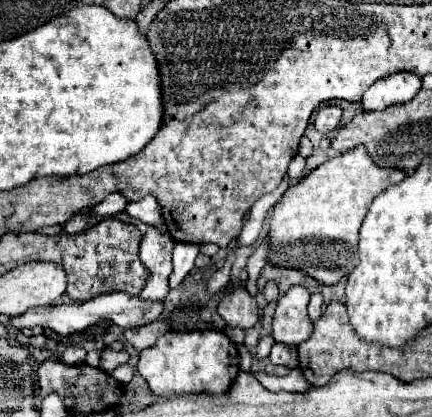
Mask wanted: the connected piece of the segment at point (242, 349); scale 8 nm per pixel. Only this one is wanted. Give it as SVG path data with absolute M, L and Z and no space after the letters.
M240 344L238 345L238 352L239 352L239 369L243 372L250 372L252 366L252 355L248 352L246 345Z

